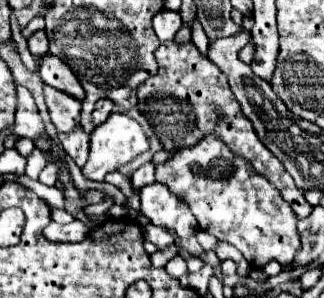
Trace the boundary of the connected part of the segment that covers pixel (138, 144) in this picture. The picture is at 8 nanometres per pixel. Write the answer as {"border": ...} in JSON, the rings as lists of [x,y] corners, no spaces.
{"border":[[[111,113],[109,119],[103,125],[97,125],[91,133],[91,149],[89,149],[89,159],[83,165],[81,173],[89,179],[89,181],[97,181],[103,183],[105,175],[111,171],[117,171],[119,167],[127,165],[129,161],[133,161],[137,155],[145,153],[149,149],[149,141],[145,137],[145,133],[141,131],[141,125],[137,121],[133,121],[131,117],[127,117],[125,113]]]}

